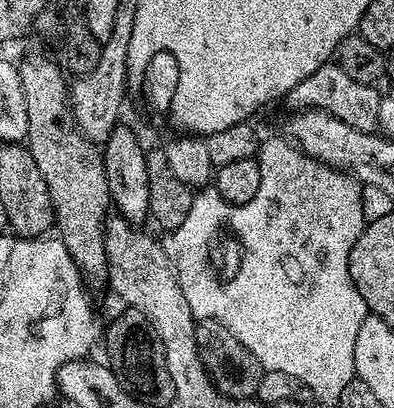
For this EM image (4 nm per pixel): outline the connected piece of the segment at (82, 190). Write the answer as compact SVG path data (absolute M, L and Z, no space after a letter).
M27 54L18 59L17 65L29 112L25 145L33 160L37 160L37 169L49 188L57 237L69 248L69 256L73 256L84 283L92 291L99 290L108 285L105 228L113 206L109 180L105 180L103 151L88 140L75 123L69 101L69 78L64 67L60 63L59 67L47 54Z

